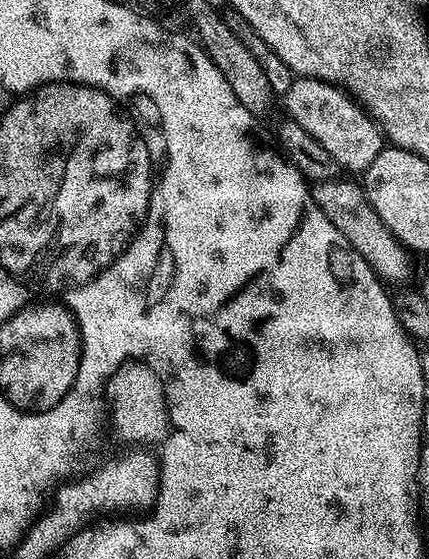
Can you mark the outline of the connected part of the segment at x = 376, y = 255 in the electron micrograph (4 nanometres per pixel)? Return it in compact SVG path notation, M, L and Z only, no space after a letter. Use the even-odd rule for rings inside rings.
M326 177L312 184L311 190L315 205L323 209L323 217L347 237L347 241L371 265L371 269L382 280L397 279L405 267L403 248L397 238L383 225L383 221L365 196L365 188L360 182L352 183L349 179L333 179Z

